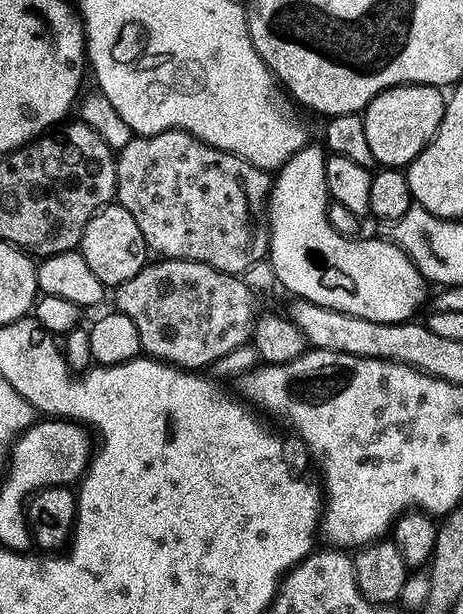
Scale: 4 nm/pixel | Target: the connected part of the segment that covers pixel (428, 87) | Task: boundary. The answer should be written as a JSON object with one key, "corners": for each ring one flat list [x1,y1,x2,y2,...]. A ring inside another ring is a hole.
{"corners":[[401,84,378,92,361,113,364,135,375,161,387,168,405,169,434,137,444,118,446,96,431,84]]}

